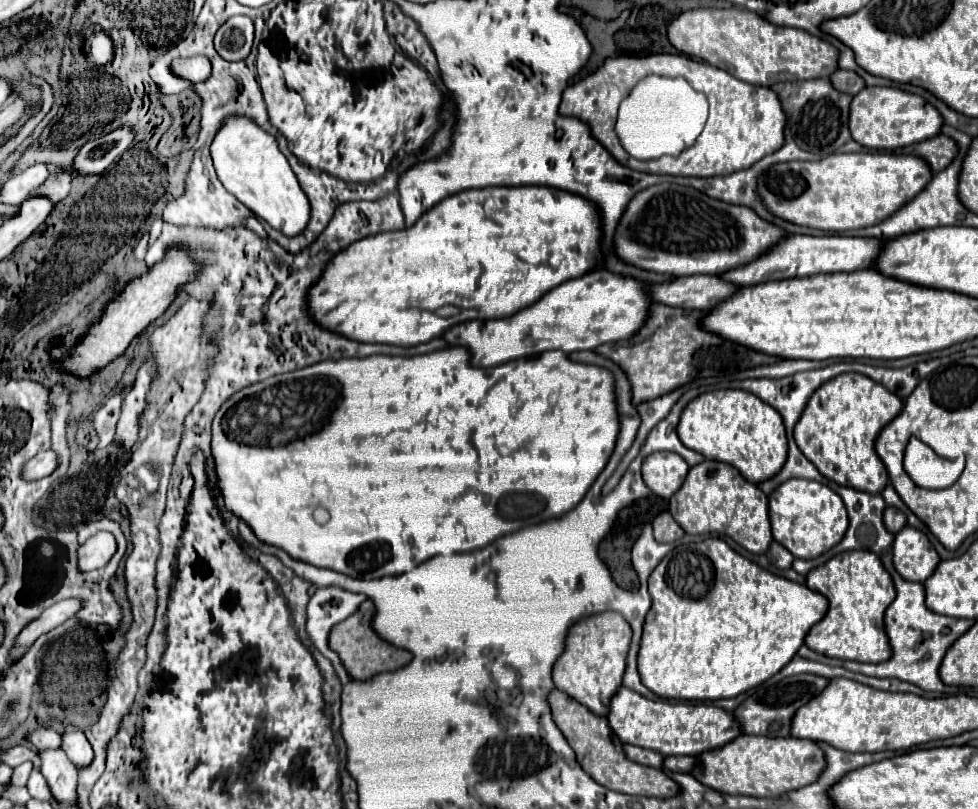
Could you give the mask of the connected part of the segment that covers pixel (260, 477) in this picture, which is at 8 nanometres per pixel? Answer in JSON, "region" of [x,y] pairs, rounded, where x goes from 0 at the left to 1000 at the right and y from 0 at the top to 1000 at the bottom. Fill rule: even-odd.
{"region":[[[456,429],[423,441],[378,439],[372,444],[327,446],[313,456],[288,461],[239,486],[221,511],[217,523],[217,560],[231,627],[249,642],[260,654],[264,666],[288,676],[307,693],[342,703],[364,716],[411,711],[444,686],[487,681],[507,669],[507,664],[526,659],[538,649],[550,649],[552,644],[575,639],[581,629],[587,629],[595,619],[597,609],[616,585],[626,555],[630,553],[634,518],[630,515],[630,478],[626,476],[626,461],[611,451],[587,449],[573,434],[519,446],[503,456],[485,454],[481,444],[483,439],[479,431]],[[323,627],[337,634],[333,646],[323,644]]]}

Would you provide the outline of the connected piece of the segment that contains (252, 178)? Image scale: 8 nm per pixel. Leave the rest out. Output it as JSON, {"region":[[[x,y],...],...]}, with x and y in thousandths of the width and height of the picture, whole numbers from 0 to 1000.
{"region":[[[233,145],[217,174],[215,189],[227,229],[262,268],[270,271],[278,283],[288,286],[292,293],[303,293],[313,283],[317,273],[317,251],[309,239],[294,197],[276,164],[252,145]]]}

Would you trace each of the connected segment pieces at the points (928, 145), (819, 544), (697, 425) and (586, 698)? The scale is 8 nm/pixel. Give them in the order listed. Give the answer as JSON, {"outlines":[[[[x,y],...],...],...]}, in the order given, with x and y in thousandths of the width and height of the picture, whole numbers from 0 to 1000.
{"outlines":[[[[961,164],[953,172],[947,172],[947,174],[939,177],[937,179],[937,192],[947,197],[949,204],[953,206],[953,211],[963,211],[980,192],[980,177],[973,169]]],[[[806,592],[787,614],[787,646],[791,666],[816,691],[832,691],[857,674],[867,654],[863,619],[847,600],[826,592]]],[[[759,481],[726,483],[706,496],[693,523],[693,540],[703,555],[753,577],[761,592],[773,600],[798,585],[806,565],[806,543],[798,511]]],[[[622,755],[591,768],[579,790],[579,802],[566,822],[564,839],[569,852],[581,857],[591,869],[599,871],[605,881],[620,886],[624,881],[626,862],[636,849],[636,837],[640,829],[640,812],[644,805],[646,778],[634,758]]]]}

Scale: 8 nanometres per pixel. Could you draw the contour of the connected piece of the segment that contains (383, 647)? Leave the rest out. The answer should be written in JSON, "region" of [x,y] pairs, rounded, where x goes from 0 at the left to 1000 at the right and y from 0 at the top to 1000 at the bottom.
{"region":[[[374,740],[362,760],[358,760],[354,768],[342,773],[339,780],[337,780],[337,802],[342,802],[348,810],[350,820],[352,820],[352,824],[354,824],[354,829],[360,839],[370,839],[372,842],[372,839],[378,839],[378,837],[387,834],[387,829],[405,829],[405,827],[417,822],[423,812],[419,805],[407,802],[401,795],[393,792],[380,778],[382,758],[384,758],[382,745],[378,740]]]}

